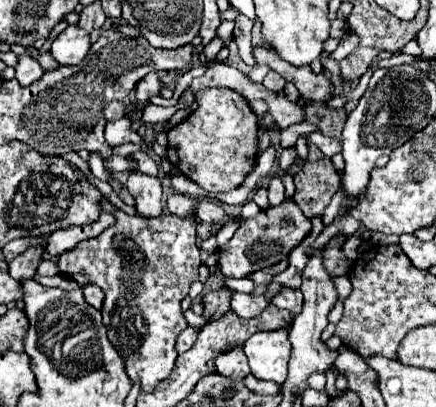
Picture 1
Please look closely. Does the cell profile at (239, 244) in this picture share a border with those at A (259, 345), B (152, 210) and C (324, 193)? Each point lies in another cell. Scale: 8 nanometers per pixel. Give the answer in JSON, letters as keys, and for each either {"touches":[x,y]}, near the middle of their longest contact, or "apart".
{"A":"apart","B":"apart","C":{"touches":[300,208]}}

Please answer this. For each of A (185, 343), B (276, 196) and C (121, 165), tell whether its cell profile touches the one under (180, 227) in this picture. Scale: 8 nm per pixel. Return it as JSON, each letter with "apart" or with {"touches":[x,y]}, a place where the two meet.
{"A":{"touches":[177,339]},"B":"apart","C":"apart"}

